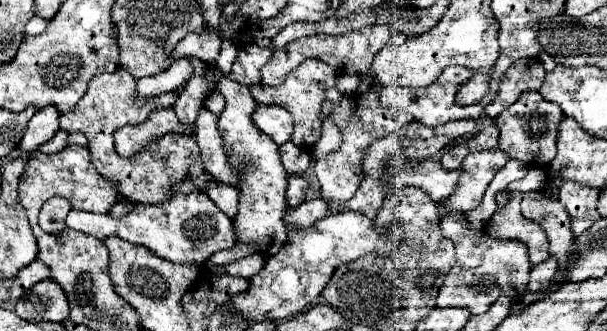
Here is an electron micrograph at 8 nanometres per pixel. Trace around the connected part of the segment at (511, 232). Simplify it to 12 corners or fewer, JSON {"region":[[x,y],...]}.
{"region":[[519,196],[487,222],[499,240],[527,244],[531,264],[549,258],[543,228],[521,214]]}

